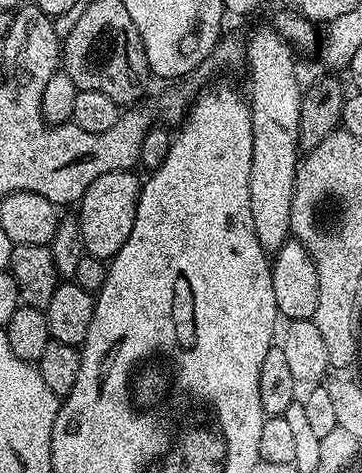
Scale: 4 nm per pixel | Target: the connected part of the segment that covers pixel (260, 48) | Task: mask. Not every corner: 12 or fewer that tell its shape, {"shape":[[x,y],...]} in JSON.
{"shape":[[276,29],[250,64],[252,227],[267,253],[291,240],[300,160],[295,50]]}

